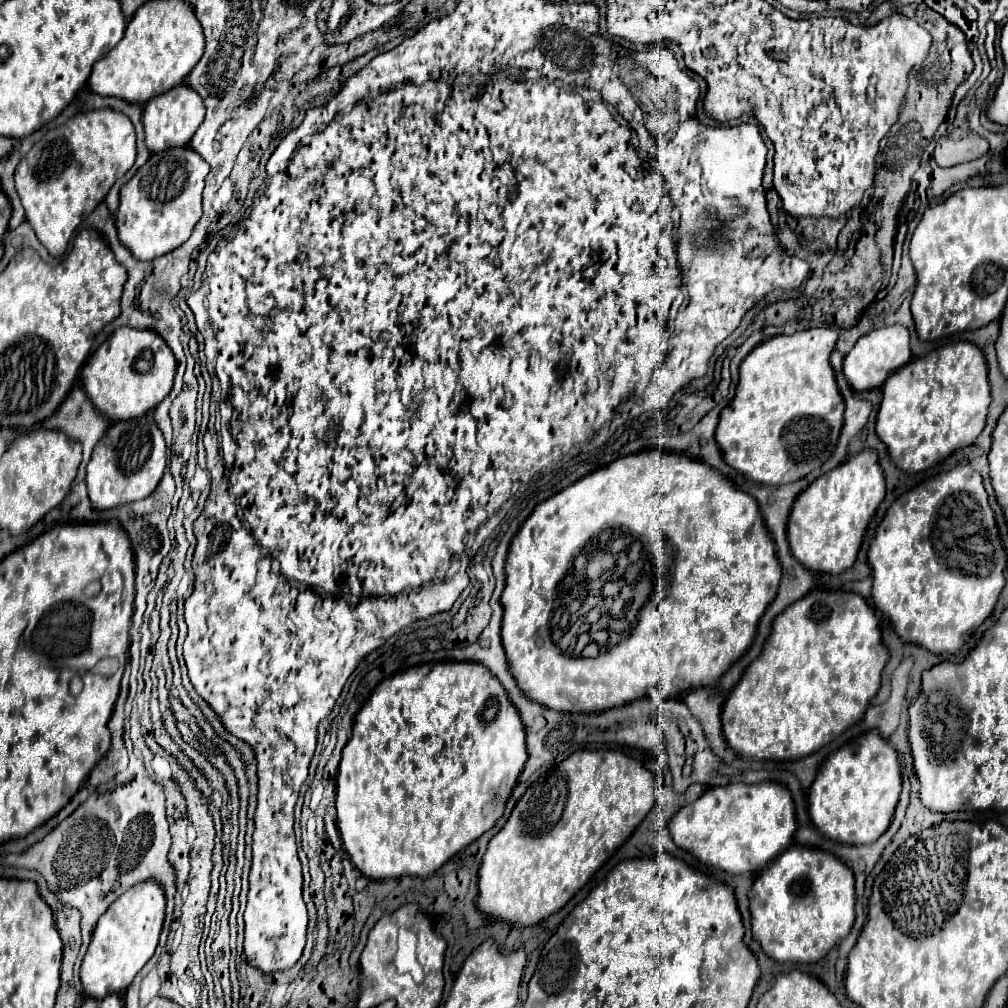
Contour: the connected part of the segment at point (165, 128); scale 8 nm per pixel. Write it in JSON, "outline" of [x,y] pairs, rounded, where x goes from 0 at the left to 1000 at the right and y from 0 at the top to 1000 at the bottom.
{"outline":[[[175,84],[173,88],[153,96],[147,100],[143,106],[141,122],[143,122],[143,132],[145,132],[145,146],[151,152],[171,148],[171,146],[185,146],[198,126],[202,118],[202,102],[194,90],[190,90],[187,84]]]}

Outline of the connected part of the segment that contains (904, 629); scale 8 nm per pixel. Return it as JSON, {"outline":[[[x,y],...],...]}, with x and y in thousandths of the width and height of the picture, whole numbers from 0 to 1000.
{"outline":[[[952,461],[952,463],[946,463],[942,467],[937,467],[925,475],[921,475],[919,479],[907,483],[905,487],[897,489],[895,493],[891,493],[885,503],[881,505],[879,513],[875,515],[875,519],[871,521],[869,529],[867,529],[867,535],[863,539],[863,547],[861,547],[861,559],[865,563],[865,568],[867,568],[867,582],[865,582],[865,594],[867,594],[867,600],[883,612],[889,628],[893,630],[895,636],[901,636],[901,638],[911,638],[919,644],[923,644],[925,648],[929,650],[935,650],[935,648],[940,648],[940,650],[948,650],[952,646],[952,642],[956,640],[960,628],[968,626],[976,614],[982,612],[982,608],[986,606],[986,600],[990,596],[990,590],[992,586],[996,584],[996,563],[998,563],[998,549],[996,549],[996,543],[992,539],[992,531],[990,531],[990,523],[988,523],[988,517],[986,517],[986,509],[980,501],[980,493],[978,493],[978,487],[974,483],[974,473],[972,469],[968,469],[962,461]]]}

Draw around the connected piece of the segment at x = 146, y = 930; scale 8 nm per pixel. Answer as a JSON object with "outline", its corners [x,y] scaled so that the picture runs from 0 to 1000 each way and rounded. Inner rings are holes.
{"outline":[[[145,872],[143,876],[135,876],[135,880],[129,880],[107,900],[107,904],[99,910],[89,939],[83,947],[79,969],[81,979],[87,989],[103,989],[109,985],[121,985],[135,965],[149,953],[153,947],[153,941],[157,938],[161,916],[165,910],[165,888],[163,880],[155,876],[155,872]]]}

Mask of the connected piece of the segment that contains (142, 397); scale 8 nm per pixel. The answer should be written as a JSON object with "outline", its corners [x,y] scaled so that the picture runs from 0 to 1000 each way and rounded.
{"outline":[[[123,324],[113,328],[85,358],[79,378],[93,404],[109,418],[139,414],[159,402],[171,388],[175,356],[155,328]]]}

